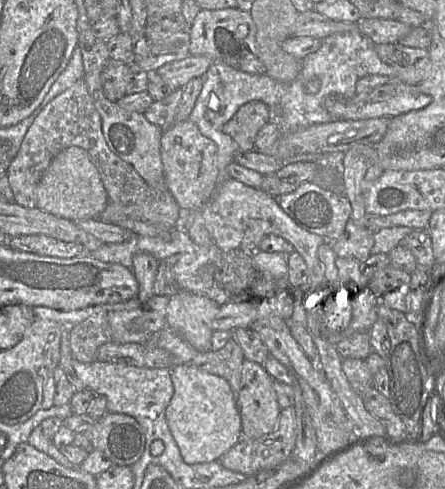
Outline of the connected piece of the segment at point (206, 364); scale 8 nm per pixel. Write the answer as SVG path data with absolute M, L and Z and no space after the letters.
M231 337L219 350L198 352L190 364L195 368L224 378L235 399L241 389L241 373L244 356L241 347Z

